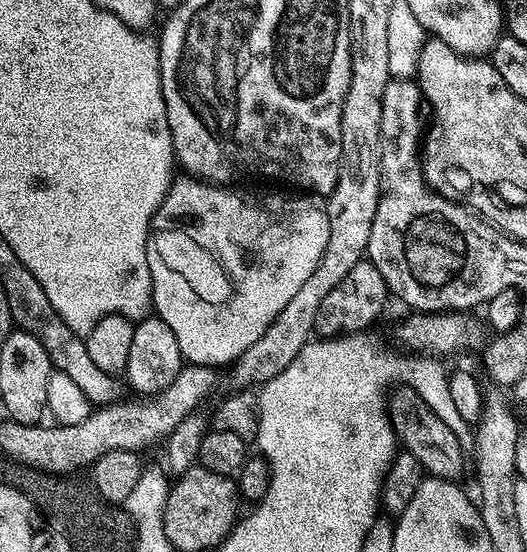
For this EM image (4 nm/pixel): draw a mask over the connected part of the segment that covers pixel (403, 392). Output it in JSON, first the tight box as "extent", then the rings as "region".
{"extent":[386,383,466,478],"region":[[[401,383],[397,384],[387,394],[386,408],[388,421],[396,433],[397,442],[407,453],[414,455],[414,459],[420,461],[421,470],[427,471],[434,477],[459,478],[459,473],[464,469],[466,450],[458,443],[454,431],[450,431],[450,427],[446,427],[446,423],[442,423],[442,419],[434,415],[432,407],[422,399],[419,389],[412,389]]]}

